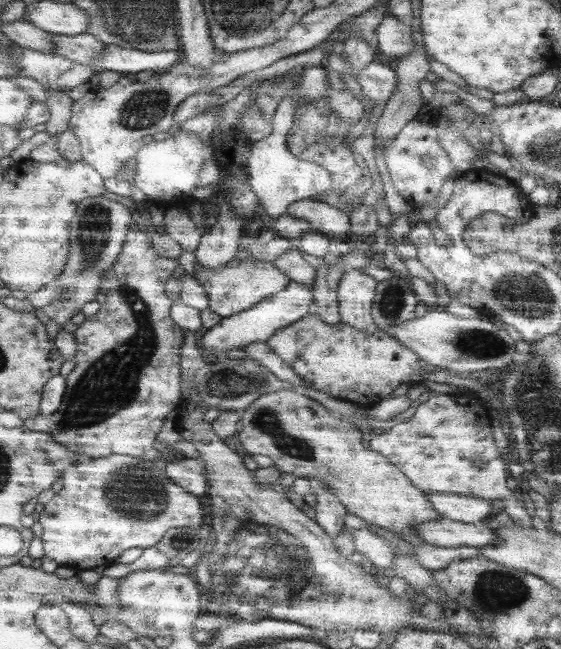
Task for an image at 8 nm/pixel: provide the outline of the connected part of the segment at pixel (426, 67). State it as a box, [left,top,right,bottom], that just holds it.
[375,45,430,152]

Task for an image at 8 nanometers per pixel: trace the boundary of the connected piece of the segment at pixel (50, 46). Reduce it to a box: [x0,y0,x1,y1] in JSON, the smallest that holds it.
[2,20,55,52]

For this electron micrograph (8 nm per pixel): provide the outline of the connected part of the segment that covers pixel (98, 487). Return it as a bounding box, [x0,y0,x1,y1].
[39,455,208,571]

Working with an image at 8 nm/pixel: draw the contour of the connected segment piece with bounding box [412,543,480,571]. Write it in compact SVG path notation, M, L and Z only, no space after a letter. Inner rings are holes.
M412 545L414 556L422 562L424 568L432 571L440 571L452 565L452 562L460 559L472 559L480 555L479 548L459 546L458 548L440 548L434 545Z

